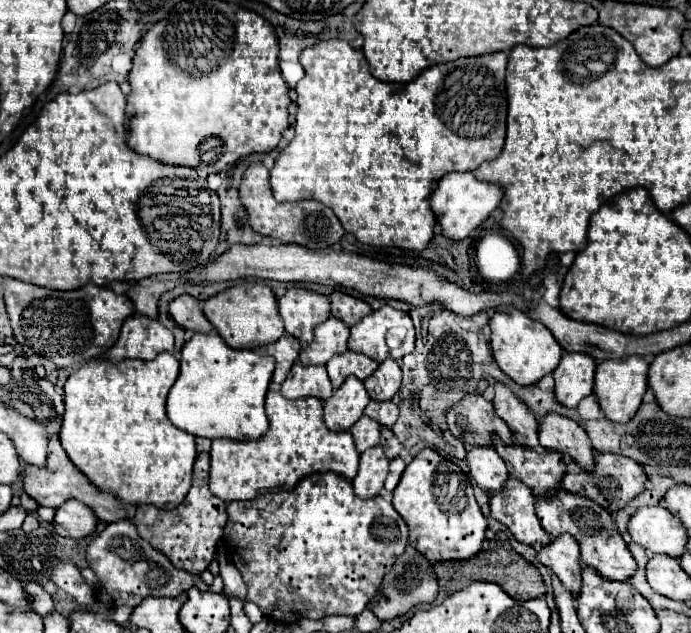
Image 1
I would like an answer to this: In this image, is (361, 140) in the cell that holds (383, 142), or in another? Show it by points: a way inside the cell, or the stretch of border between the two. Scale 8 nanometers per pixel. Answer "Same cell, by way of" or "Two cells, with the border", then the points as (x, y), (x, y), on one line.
Same cell, by way of (372, 143)

